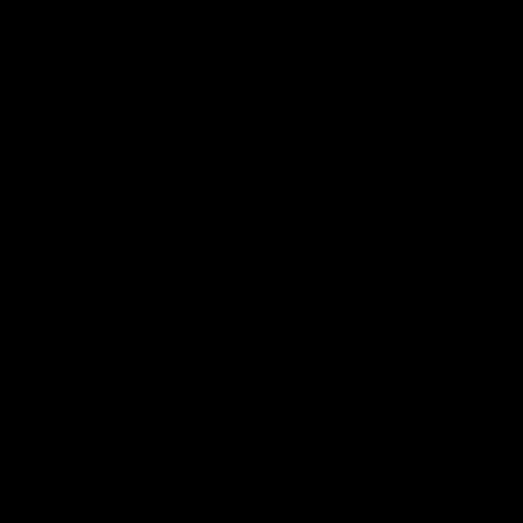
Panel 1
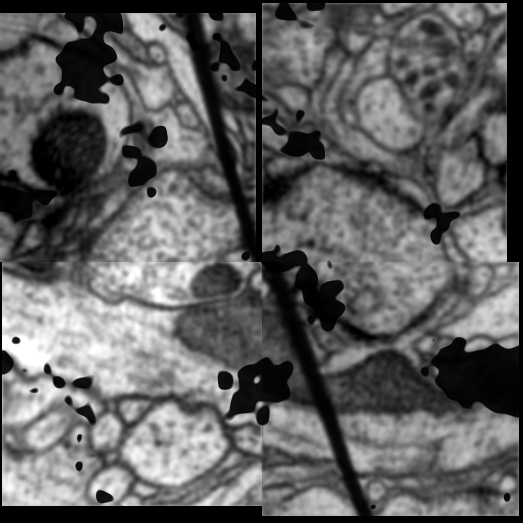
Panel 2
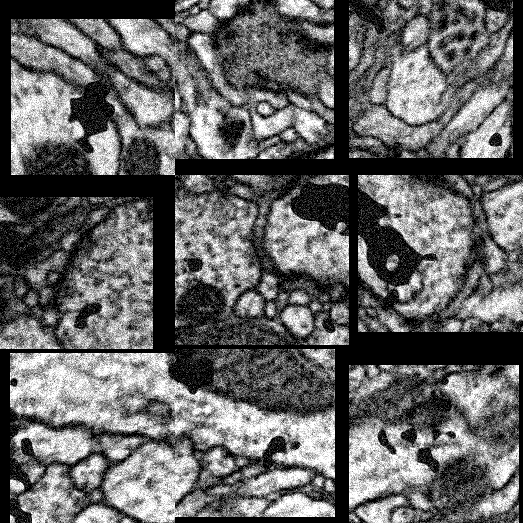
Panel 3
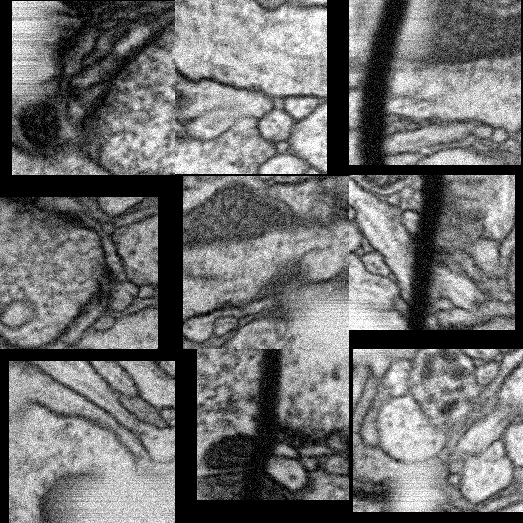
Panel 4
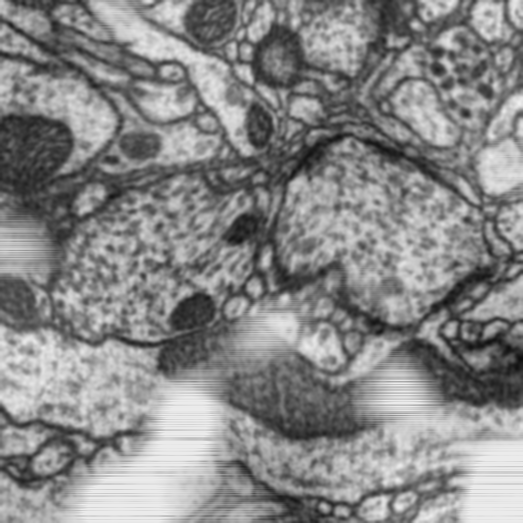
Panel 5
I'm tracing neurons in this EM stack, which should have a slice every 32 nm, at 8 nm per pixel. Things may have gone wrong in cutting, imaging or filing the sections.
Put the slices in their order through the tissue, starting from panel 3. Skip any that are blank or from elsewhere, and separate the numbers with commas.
3, 4, 2, 5

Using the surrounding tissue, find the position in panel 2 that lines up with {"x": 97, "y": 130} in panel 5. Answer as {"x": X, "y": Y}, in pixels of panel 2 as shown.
{"x": 120, "y": 122}

